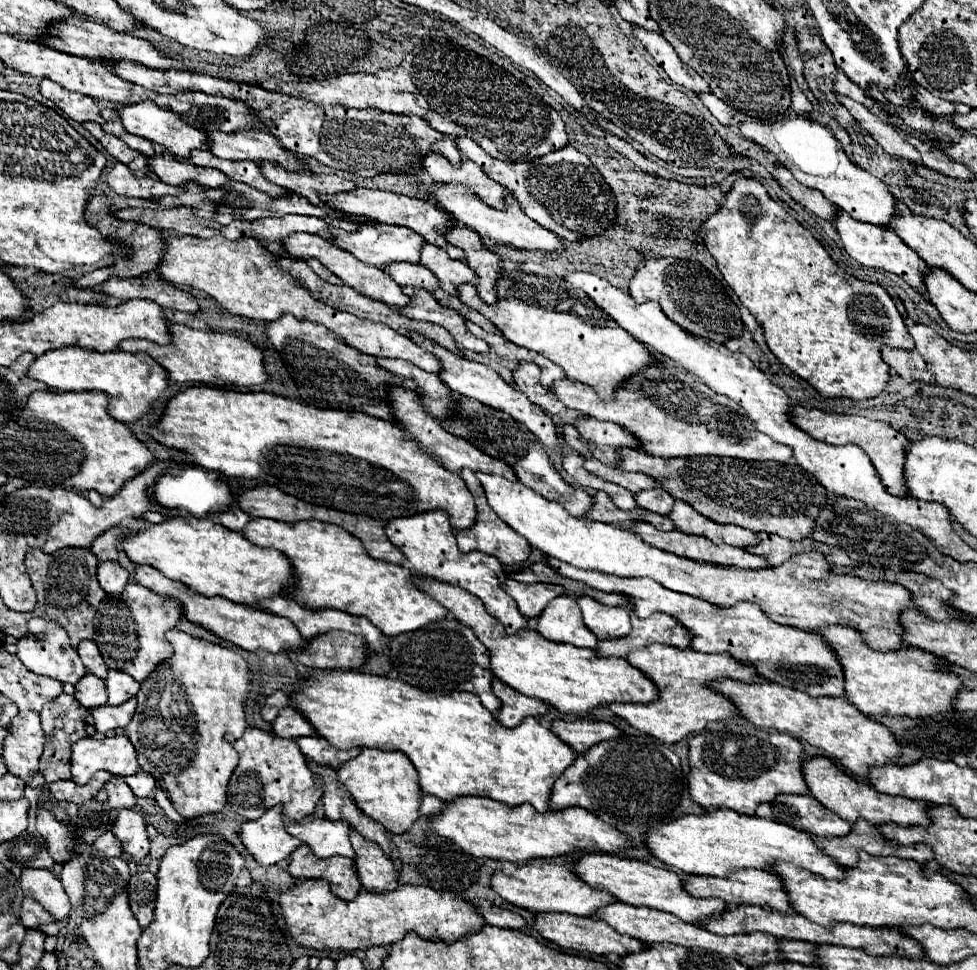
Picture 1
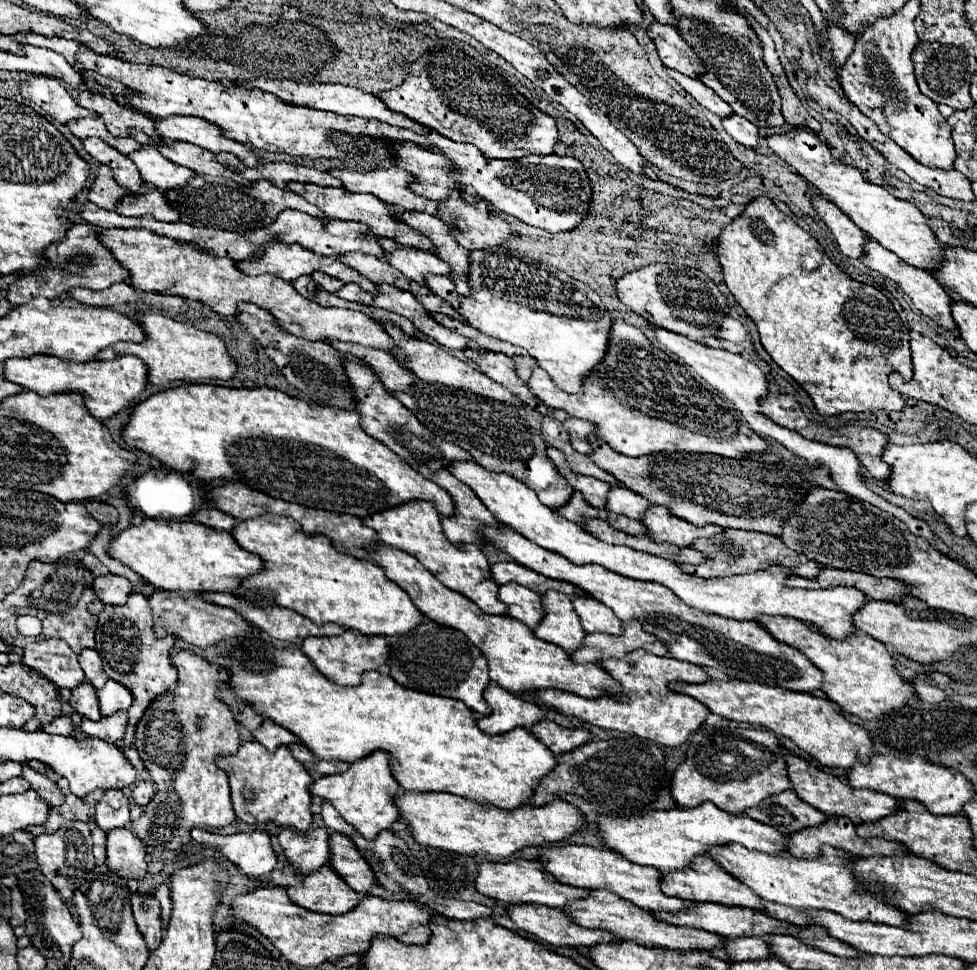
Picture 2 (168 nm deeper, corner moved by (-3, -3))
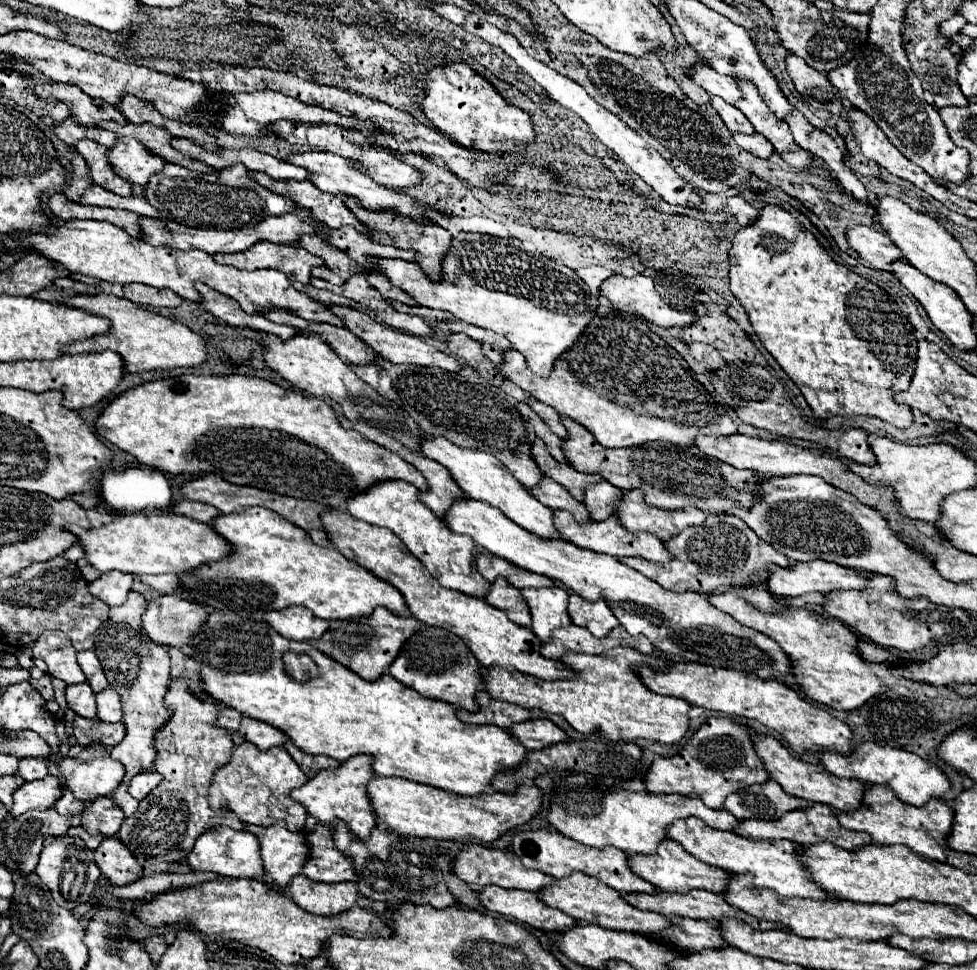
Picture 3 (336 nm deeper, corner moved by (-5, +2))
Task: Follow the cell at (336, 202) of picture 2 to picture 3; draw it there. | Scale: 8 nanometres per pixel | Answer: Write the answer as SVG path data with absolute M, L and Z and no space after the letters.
M260 173L260 185L266 189L274 189L274 193L286 193L286 197L294 199L298 205L310 209L314 217L322 217L330 229L338 229L342 225L352 225L356 231L370 235L372 229L366 227L358 217L344 205L340 197L330 197L312 185L312 181L294 181L294 179L272 179L266 173Z

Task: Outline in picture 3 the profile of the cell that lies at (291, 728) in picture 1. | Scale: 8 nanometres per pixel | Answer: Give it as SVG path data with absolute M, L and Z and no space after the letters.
M242 717L242 725L238 729L246 741L254 743L258 749L266 751L270 747L276 745L284 745L288 741L288 735L284 731L278 731L272 725L266 725L258 719L250 719L250 717Z

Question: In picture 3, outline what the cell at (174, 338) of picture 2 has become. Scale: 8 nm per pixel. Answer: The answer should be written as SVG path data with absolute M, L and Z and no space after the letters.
M74 295L66 305L84 309L94 315L106 315L112 323L112 329L106 335L90 337L88 341L80 341L66 347L66 353L102 353L106 349L122 355L128 373L144 373L144 371L168 371L174 367L198 367L208 359L208 349L204 337L194 333L180 321L172 321L158 313L152 313L128 299L110 297L110 295Z

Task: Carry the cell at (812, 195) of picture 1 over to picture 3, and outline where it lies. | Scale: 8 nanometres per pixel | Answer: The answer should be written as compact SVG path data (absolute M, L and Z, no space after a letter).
M854 225L846 231L848 245L872 267L890 271L890 263L896 259L902 259L900 249L892 245L886 233L876 231L866 225Z

